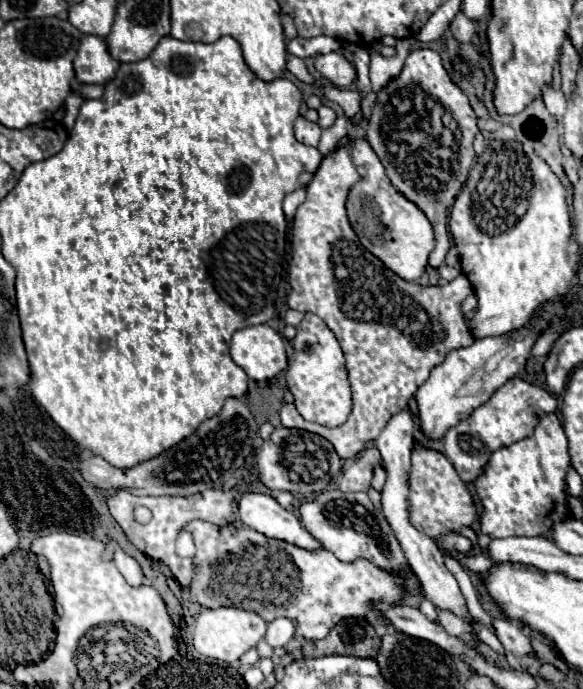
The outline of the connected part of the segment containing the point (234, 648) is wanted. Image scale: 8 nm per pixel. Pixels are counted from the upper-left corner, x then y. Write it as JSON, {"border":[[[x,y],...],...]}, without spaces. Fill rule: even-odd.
{"border":[[[218,607],[218,609],[202,609],[196,627],[194,627],[194,649],[210,659],[234,663],[238,661],[246,651],[256,647],[256,643],[264,637],[268,623],[260,619],[254,611],[238,609],[238,607]]]}

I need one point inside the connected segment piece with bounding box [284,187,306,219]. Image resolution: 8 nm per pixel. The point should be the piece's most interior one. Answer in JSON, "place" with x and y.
{"place":[292,200]}

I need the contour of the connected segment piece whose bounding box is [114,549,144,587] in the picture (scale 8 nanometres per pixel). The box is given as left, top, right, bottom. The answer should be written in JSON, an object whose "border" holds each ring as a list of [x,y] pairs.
{"border":[[[116,551],[114,553],[114,563],[118,567],[118,571],[124,575],[124,579],[132,585],[132,587],[140,587],[142,585],[142,579],[144,579],[144,573],[138,565],[136,559],[132,559],[130,555],[126,555],[124,551]]]}

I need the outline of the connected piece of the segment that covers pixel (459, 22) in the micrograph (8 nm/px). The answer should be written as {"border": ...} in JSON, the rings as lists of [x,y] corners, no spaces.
{"border":[[[456,13],[456,17],[450,23],[450,31],[460,43],[470,43],[474,35],[474,23],[464,13]]]}

